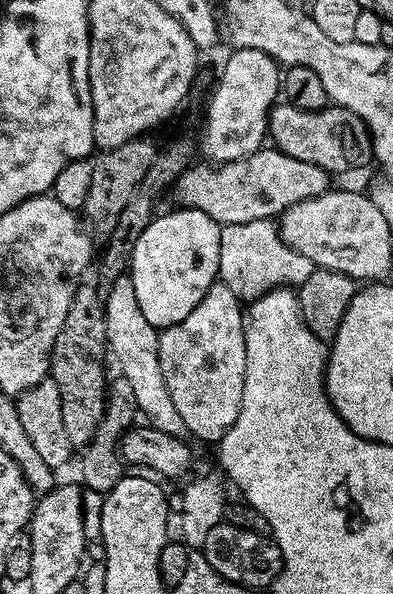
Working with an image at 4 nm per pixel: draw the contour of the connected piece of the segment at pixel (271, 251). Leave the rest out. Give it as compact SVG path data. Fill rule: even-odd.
M251 220L250 223L228 224L220 228L218 279L240 301L252 300L282 286L299 287L315 268L312 259L285 244L271 220Z

